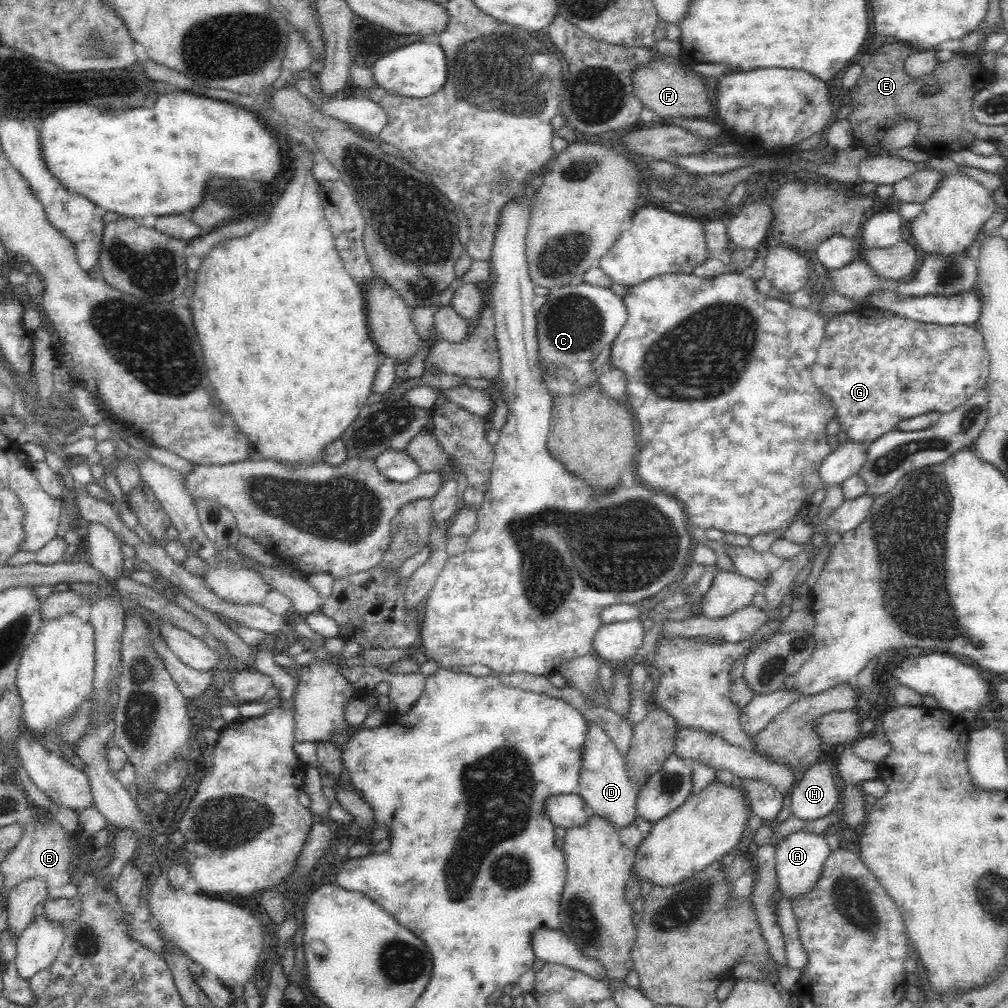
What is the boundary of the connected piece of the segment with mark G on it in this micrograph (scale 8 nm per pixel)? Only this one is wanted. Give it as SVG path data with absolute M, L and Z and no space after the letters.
M857 305L856 308L848 312L834 315L826 321L824 326L824 337L820 349L818 350L818 360L814 364L812 370L812 380L814 384L832 398L832 404L836 406L836 414L840 430L847 434L848 440L855 443L872 442L879 436L884 436L887 432L897 428L897 424L901 420L914 418L927 412L950 412L957 406L964 404L975 392L978 392L987 384L989 377L989 367L987 365L987 353L985 351L985 341L983 335L979 332L975 325L970 324L952 324L942 326L941 324L916 322L914 320L894 315L894 313L878 311L878 309L870 309L870 307Z

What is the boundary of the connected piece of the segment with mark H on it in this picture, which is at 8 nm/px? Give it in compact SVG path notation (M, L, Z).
M820 760L798 772L796 783L788 792L792 814L806 821L817 821L841 806L836 793L832 762Z

